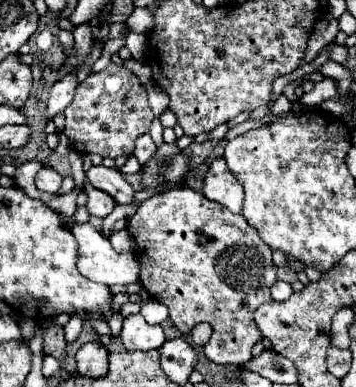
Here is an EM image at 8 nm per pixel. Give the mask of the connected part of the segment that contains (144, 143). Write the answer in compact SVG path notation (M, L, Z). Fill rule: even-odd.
M142 135L140 141L136 141L136 149L134 149L134 157L140 161L140 165L146 165L148 159L152 159L156 155L156 145L150 139L150 135Z

